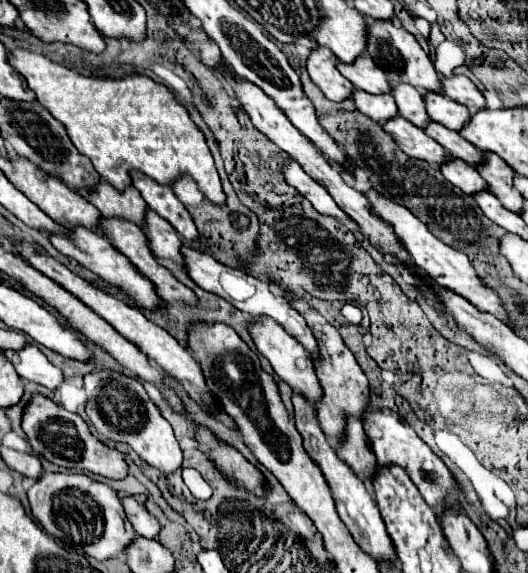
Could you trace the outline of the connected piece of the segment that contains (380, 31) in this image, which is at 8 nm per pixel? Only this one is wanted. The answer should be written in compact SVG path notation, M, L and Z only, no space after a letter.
M370 20L366 56L370 56L376 62L376 66L380 66L384 70L390 84L406 82L414 88L424 88L428 92L442 92L442 82L440 82L428 54L418 46L414 36L408 34L404 28L400 28L396 22Z

